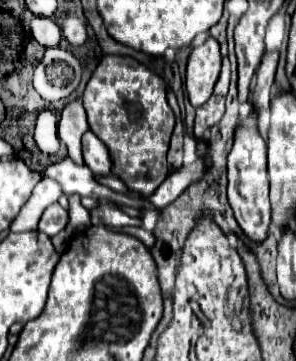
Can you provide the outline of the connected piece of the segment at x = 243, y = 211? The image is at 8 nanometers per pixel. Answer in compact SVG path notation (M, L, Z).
M250 116L236 128L232 152L228 156L228 202L242 232L252 242L264 242L270 228L270 200L268 200L268 174L266 174L266 142L258 134L258 116Z

